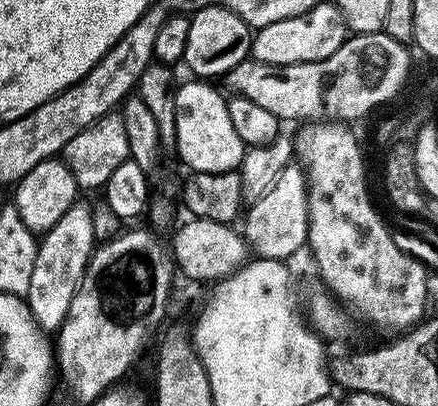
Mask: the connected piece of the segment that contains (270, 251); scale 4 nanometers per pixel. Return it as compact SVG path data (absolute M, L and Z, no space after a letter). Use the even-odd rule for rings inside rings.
M299 165L287 166L266 196L255 199L244 222L243 237L261 258L288 260L291 254L305 249L308 241L308 193L310 182Z

